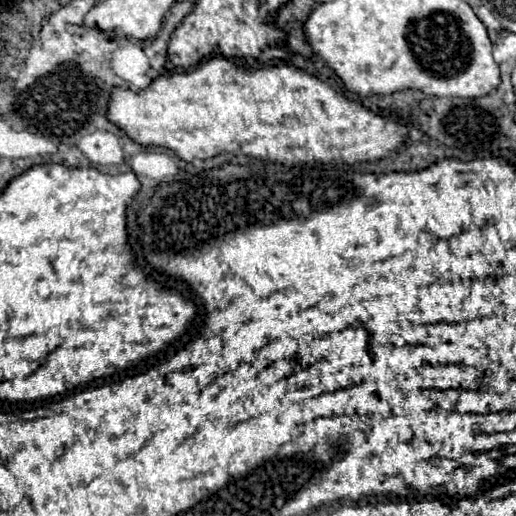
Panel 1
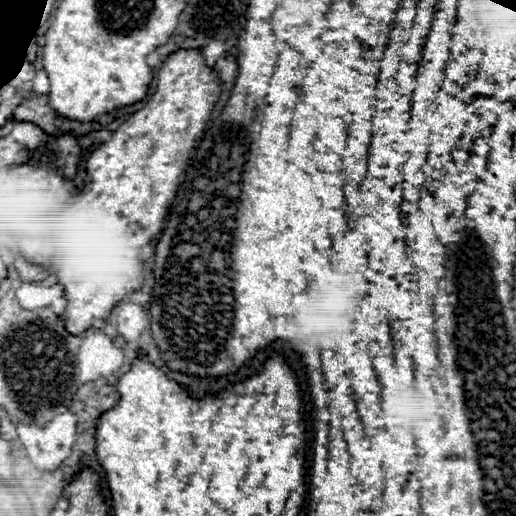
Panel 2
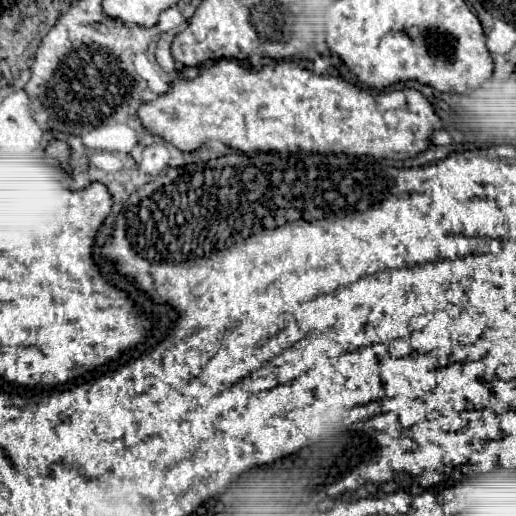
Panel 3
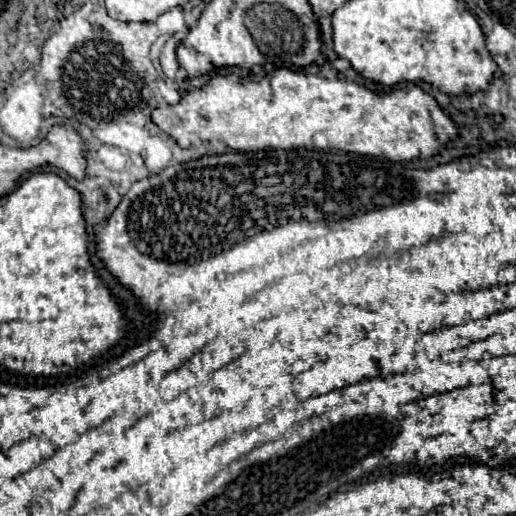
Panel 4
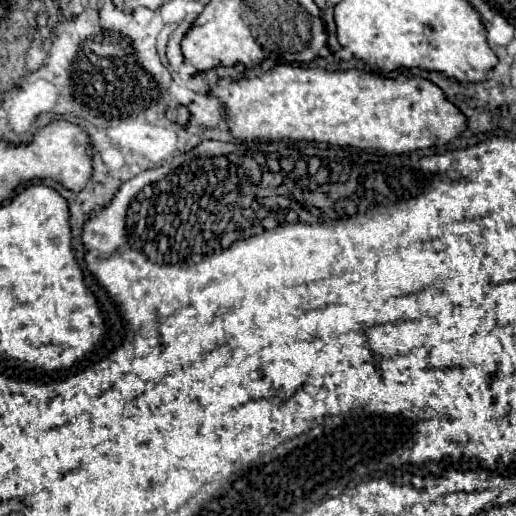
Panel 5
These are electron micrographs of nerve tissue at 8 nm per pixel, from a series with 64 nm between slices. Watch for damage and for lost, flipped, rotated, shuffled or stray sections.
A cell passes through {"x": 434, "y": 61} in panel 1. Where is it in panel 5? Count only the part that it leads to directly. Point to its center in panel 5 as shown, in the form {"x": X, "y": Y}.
{"x": 406, "y": 23}

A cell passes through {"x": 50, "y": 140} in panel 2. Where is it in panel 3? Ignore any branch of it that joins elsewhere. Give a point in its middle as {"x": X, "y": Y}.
{"x": 250, "y": 11}

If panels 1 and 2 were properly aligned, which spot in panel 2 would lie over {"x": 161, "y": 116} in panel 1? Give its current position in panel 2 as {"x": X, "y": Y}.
{"x": 91, "y": 296}

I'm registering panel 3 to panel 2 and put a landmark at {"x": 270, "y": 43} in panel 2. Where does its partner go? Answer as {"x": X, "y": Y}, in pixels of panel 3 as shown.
{"x": 462, "y": 188}

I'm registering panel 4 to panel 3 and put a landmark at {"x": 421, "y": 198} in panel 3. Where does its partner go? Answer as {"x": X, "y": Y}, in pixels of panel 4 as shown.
{"x": 425, "y": 204}

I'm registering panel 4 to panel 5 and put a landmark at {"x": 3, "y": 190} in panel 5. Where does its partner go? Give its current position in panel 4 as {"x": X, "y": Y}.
{"x": 10, "y": 181}

